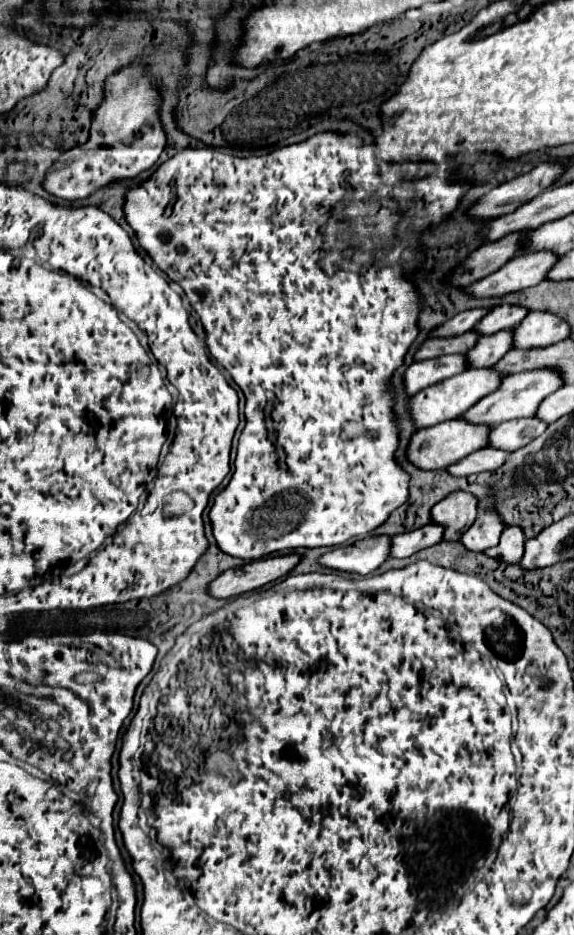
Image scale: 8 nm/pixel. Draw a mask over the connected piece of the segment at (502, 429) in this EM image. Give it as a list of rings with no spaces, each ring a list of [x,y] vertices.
[[[533,418],[509,420],[509,422],[503,422],[503,424],[495,426],[489,432],[489,444],[487,446],[497,448],[497,450],[513,452],[513,450],[525,446],[535,436],[539,436],[545,428],[547,428],[547,424],[537,420],[537,418],[535,420]]]

